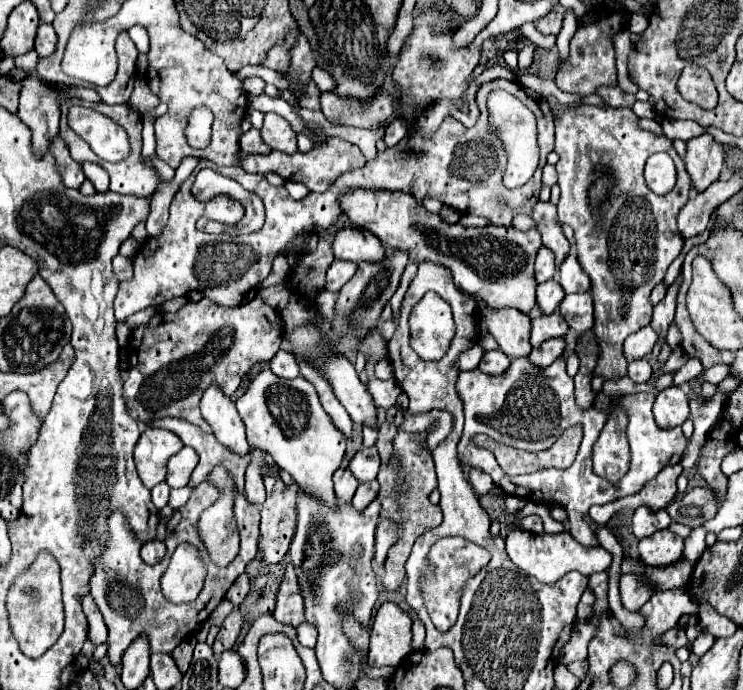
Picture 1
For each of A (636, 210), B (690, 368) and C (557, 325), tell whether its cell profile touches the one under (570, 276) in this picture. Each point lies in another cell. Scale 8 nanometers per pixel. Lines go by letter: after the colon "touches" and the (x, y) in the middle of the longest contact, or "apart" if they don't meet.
A: touches (583, 269)
B: apart
C: apart

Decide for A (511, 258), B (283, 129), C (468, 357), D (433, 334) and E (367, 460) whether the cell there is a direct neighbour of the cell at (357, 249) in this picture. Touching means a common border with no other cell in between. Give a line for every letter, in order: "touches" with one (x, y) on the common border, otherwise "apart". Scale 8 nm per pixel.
A: touches (371, 233)
B: apart
C: apart
D: apart
E: apart

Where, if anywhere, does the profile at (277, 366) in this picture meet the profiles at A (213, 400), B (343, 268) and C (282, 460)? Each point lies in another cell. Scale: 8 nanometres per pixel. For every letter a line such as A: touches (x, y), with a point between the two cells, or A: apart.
A: apart
B: apart
C: touches (280, 375)

